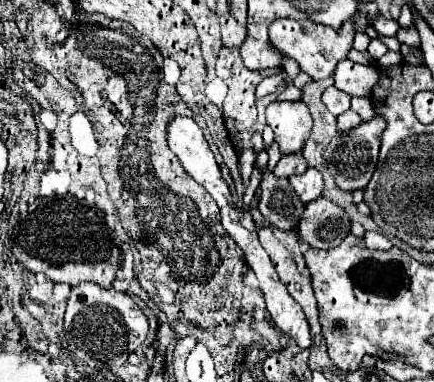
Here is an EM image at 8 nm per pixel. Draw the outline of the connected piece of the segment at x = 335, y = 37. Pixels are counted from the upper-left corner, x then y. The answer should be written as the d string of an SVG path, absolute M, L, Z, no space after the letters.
M276 19L270 25L270 41L274 43L274 47L278 51L290 55L292 59L296 59L300 69L316 81L330 77L332 67L336 67L336 63L340 59L346 59L348 51L352 49L354 33L356 33L356 29L354 29L352 19L344 21L340 31L336 31L334 27L328 27L328 25L314 23L314 21L294 21L294 19Z

